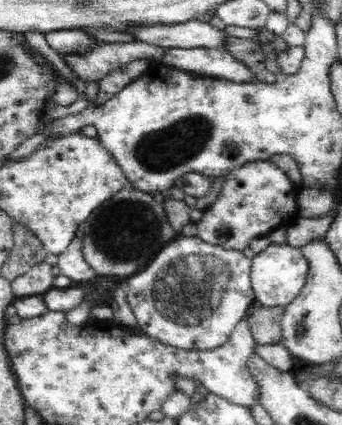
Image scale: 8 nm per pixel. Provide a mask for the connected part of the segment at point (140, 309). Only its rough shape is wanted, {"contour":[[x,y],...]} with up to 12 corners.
{"contour":[[176,236],[128,276],[140,331],[222,345],[255,302],[251,259]]}

